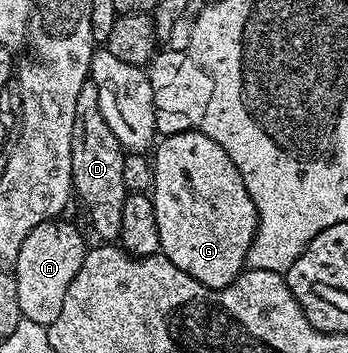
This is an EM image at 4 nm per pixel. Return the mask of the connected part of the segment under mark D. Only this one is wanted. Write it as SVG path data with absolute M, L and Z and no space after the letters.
M86 81L79 89L79 101L75 101L75 129L71 133L71 173L76 198L81 198L89 223L101 241L117 241L121 238L121 210L127 194L123 185L123 161L127 152L119 145L111 125L103 121L99 113L99 93L92 81Z

